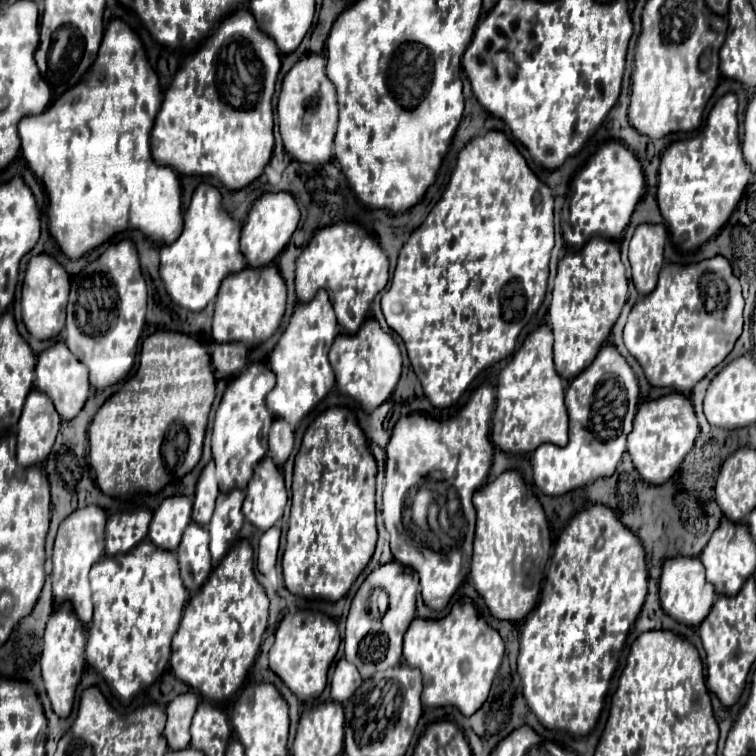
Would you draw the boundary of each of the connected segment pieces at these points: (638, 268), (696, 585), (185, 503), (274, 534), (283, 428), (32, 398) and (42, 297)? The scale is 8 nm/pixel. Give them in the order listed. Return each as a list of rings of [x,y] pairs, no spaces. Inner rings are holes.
[[[638,224],[628,248],[632,282],[644,296],[656,288],[658,272],[664,264],[664,244],[668,232],[664,224]]]
[[[676,556],[664,562],[662,576],[660,576],[660,602],[664,612],[676,622],[682,622],[688,626],[700,626],[700,620],[708,616],[712,604],[716,602],[716,596],[718,594],[714,586],[704,576],[704,564],[698,558]]]
[[[170,496],[154,512],[148,538],[164,550],[176,550],[180,536],[192,516],[192,500],[188,496]]]
[[[270,528],[262,534],[260,538],[260,548],[258,548],[258,560],[256,566],[262,574],[272,570],[278,560],[278,544],[280,544],[280,528]]]
[[[276,418],[274,424],[272,424],[272,430],[270,430],[270,438],[268,438],[268,456],[278,466],[282,466],[288,460],[288,456],[292,452],[292,446],[294,446],[292,426],[286,420]]]
[[[32,390],[26,398],[22,416],[18,420],[18,448],[16,458],[20,466],[42,464],[56,440],[60,428],[60,416],[52,400],[40,392]]]
[[[42,252],[28,260],[22,282],[22,320],[32,336],[48,340],[64,328],[68,290],[70,290],[70,276],[64,270],[64,266],[58,264],[50,254]]]

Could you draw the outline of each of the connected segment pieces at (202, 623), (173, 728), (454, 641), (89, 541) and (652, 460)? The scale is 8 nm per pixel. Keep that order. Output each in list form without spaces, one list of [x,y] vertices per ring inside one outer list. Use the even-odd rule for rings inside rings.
[[[238,540],[184,608],[180,628],[172,640],[170,664],[176,678],[186,682],[190,688],[198,690],[204,698],[212,702],[228,698],[230,694],[238,692],[240,686],[244,684],[246,674],[260,652],[262,634],[266,626],[268,626],[268,596],[254,576],[254,552],[248,540]]]
[[[186,692],[186,694],[178,694],[168,706],[166,706],[166,714],[168,714],[168,722],[166,722],[166,740],[168,746],[172,750],[182,750],[190,744],[190,722],[192,716],[196,712],[200,698],[194,692]]]
[[[470,600],[456,602],[452,610],[440,620],[414,618],[408,632],[404,634],[404,660],[408,666],[420,668],[424,676],[424,706],[456,706],[464,716],[470,716],[488,698],[492,680],[504,658],[504,640],[498,630],[490,628]]]
[[[82,506],[76,508],[70,516],[66,516],[58,528],[52,546],[52,590],[56,596],[56,604],[60,600],[70,600],[76,616],[82,624],[92,620],[92,598],[90,598],[90,566],[104,556],[104,526],[106,526],[106,510],[100,506]]]
[[[672,392],[640,404],[632,432],[628,434],[628,454],[644,480],[650,484],[662,484],[678,470],[684,456],[692,450],[698,432],[700,428],[692,402],[684,394]]]

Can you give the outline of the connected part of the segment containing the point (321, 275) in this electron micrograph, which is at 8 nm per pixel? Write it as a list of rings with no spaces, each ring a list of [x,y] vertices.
[[[338,222],[318,230],[296,260],[296,294],[298,300],[312,300],[324,288],[330,294],[342,332],[356,332],[366,320],[374,296],[388,282],[388,258],[380,244],[358,224]]]

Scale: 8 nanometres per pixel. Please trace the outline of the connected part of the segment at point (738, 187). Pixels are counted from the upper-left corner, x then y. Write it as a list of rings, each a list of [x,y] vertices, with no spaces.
[[[732,92],[724,94],[714,108],[710,110],[706,118],[706,126],[700,132],[696,140],[686,140],[686,142],[672,142],[660,156],[660,168],[658,168],[658,206],[662,212],[662,218],[670,230],[672,242],[680,250],[696,250],[700,248],[706,240],[716,236],[716,232],[726,224],[728,216],[740,202],[740,196],[750,182],[752,170],[748,168],[746,160],[742,158],[740,152],[740,140],[738,140],[738,120],[736,120],[736,110],[738,102]]]

